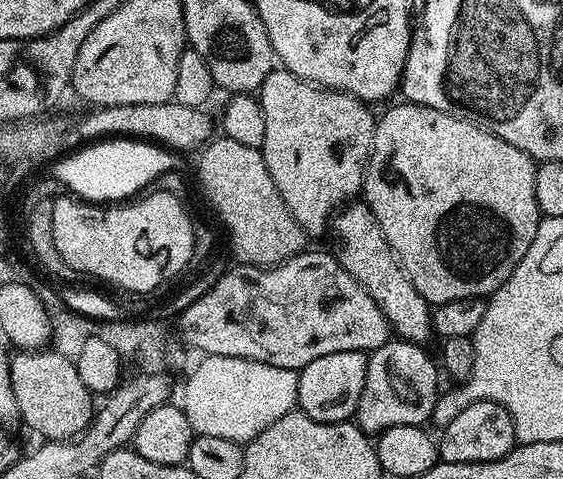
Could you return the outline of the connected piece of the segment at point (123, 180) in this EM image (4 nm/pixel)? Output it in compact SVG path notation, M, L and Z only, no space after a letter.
M102 139L55 160L52 173L75 198L85 199L91 203L118 203L141 194L147 187L153 186L158 176L171 172L175 168L174 157L175 154L171 150L145 139Z

